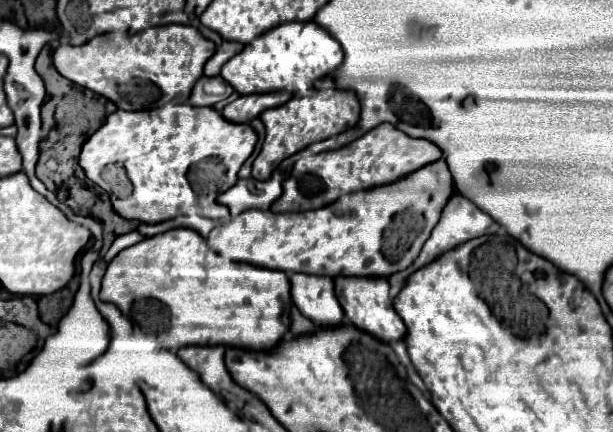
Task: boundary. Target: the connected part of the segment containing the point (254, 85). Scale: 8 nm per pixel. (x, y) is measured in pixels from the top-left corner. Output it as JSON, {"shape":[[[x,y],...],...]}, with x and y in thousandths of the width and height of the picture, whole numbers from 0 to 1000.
{"shape":[[[473,49],[440,67],[437,76],[427,76],[424,86],[414,86],[385,132],[378,132],[362,155],[359,174],[392,220],[437,215],[457,206],[486,215],[509,201],[515,183],[538,174],[558,146],[558,137],[558,109],[515,49]]]}

